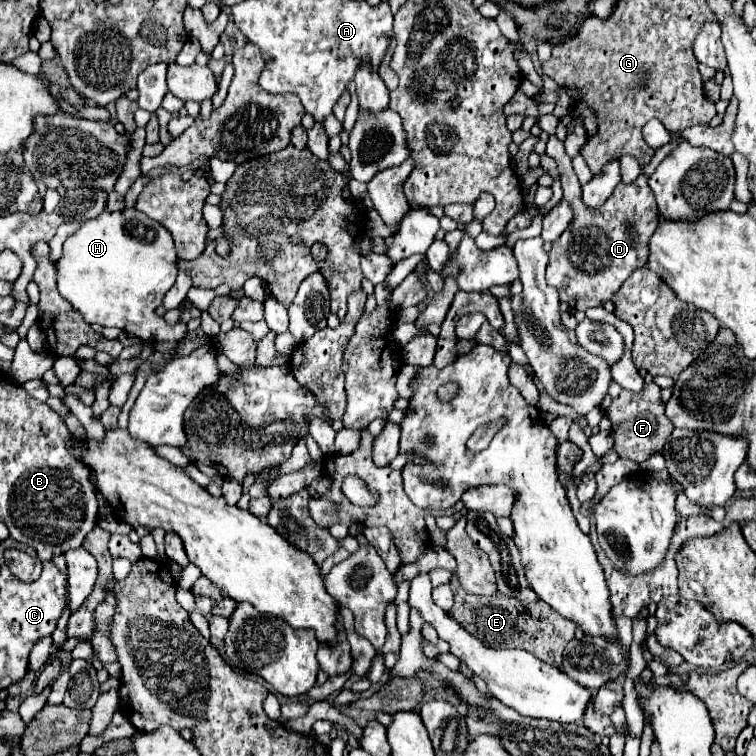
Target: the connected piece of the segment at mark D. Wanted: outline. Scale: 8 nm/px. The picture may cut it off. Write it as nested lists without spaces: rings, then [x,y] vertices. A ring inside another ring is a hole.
[[[552,113],[538,118],[539,127],[549,134],[546,154],[558,162],[562,178],[563,198],[572,204],[574,220],[564,234],[552,244],[546,282],[558,288],[560,300],[574,310],[588,310],[612,300],[624,280],[636,270],[646,266],[648,240],[658,226],[658,210],[654,194],[648,186],[648,176],[642,172],[632,184],[620,182],[612,196],[600,208],[590,210],[582,204],[581,185],[566,154],[563,142],[556,137],[559,119]]]

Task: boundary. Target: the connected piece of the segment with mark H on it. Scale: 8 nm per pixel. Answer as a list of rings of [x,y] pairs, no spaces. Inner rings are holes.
[[[124,208],[118,212],[102,212],[100,216],[86,220],[78,232],[74,232],[64,242],[64,256],[58,260],[58,290],[60,294],[84,316],[88,324],[116,326],[126,330],[132,336],[138,336],[146,342],[182,342],[186,336],[186,324],[178,322],[175,325],[166,324],[162,316],[156,316],[156,308],[162,304],[164,294],[176,282],[176,248],[172,234],[146,218],[136,208]],[[154,230],[154,238],[146,240],[146,232]]]

